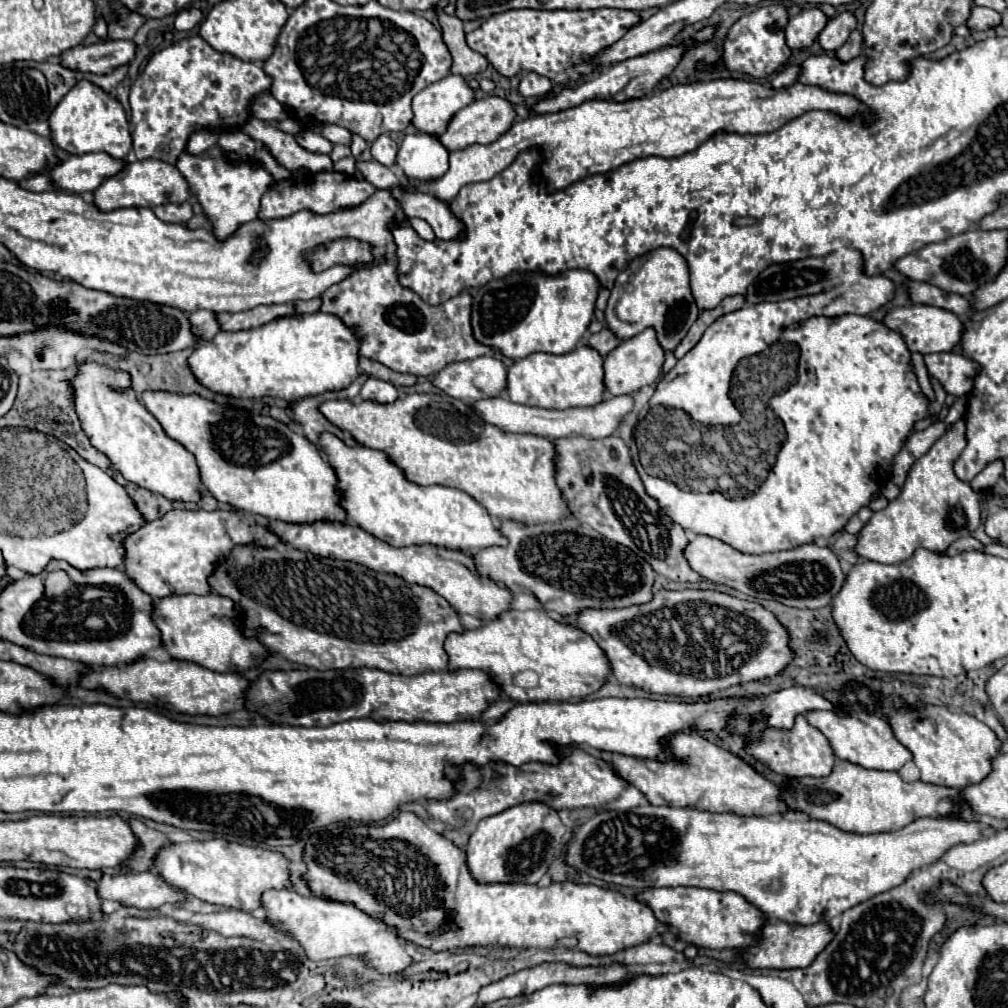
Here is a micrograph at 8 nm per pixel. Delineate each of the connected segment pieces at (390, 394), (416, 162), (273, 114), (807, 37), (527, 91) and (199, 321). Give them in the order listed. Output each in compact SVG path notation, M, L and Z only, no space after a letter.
M369 377L365 381L365 385L361 387L361 399L367 399L367 401L377 401L377 403L393 403L397 399L397 389L387 383L387 381L381 381L381 379L373 379Z
M405 135L397 153L397 165L411 181L435 181L449 169L449 151L435 135Z
M263 93L261 97L257 97L251 105L251 113L257 117L257 119L265 119L269 123L275 123L275 121L281 121L281 119L289 119L293 117L289 113L289 109L285 105L281 105L271 93Z
M803 9L797 17L789 19L789 25L785 29L787 45L791 49L811 47L825 25L827 25L827 15L821 9Z
M533 71L523 73L521 81L519 81L519 93L523 97L545 97L551 91L551 81L543 75L537 75Z
M195 311L189 313L189 321L193 321L193 333L197 333L197 341L211 341L219 333L215 313Z

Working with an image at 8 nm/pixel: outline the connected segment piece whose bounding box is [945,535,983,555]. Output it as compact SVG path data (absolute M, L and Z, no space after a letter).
M969 535L969 537L961 537L961 539L957 539L957 541L945 551L945 555L955 555L955 553L961 553L961 551L969 551L969 549L981 551L983 545L981 545L977 539L973 539L971 535Z

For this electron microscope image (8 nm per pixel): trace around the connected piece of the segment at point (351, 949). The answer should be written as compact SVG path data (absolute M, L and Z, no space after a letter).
M283 889L263 893L263 911L269 915L271 923L293 935L303 945L311 961L357 955L365 961L365 965L385 975L401 973L415 961L407 953L407 941L403 937L397 937L397 929L389 929L389 925L385 925L383 921L369 917L365 911L349 903L303 897L291 889Z

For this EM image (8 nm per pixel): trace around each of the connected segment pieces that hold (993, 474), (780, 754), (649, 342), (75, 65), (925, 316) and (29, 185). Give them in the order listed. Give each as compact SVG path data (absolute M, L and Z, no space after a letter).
M995 461L995 463L987 465L969 485L973 491L985 491L985 489L989 491L997 483L1001 473L1003 473L1003 461Z
M797 715L791 731L777 731L777 729L769 729L769 727L765 729L757 721L755 725L749 727L749 731L745 735L745 747L753 757L763 761L771 771L785 775L789 779L827 777L835 765L835 753L827 741L827 737L819 729L809 725L809 721L803 715Z
M645 329L639 335L621 341L621 345L617 345L617 349L613 349L613 353L609 353L603 361L605 391L611 395L625 395L625 393L635 393L645 385L653 385L661 373L663 359L665 355L655 339L653 329Z
M99 41L93 45L77 45L59 55L65 69L81 73L113 73L113 69L127 65L135 55L133 41Z
M907 305L907 307L897 307L885 313L883 321L885 327L901 333L901 337L907 343L907 349L911 353L939 353L939 351L951 351L959 341L961 341L961 321L955 313L931 307L931 305Z
M37 173L33 177L27 177L27 179L19 181L19 185L23 189L29 189L29 191L47 191L47 189L53 187L51 181L49 181L49 177L47 177L47 173Z

